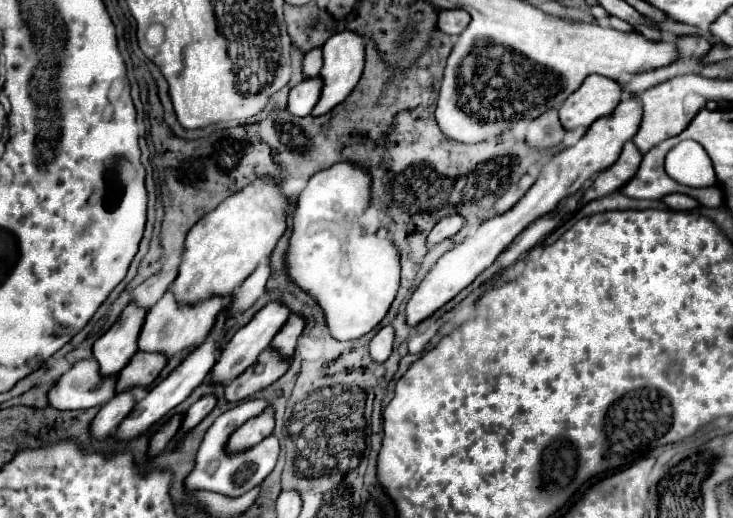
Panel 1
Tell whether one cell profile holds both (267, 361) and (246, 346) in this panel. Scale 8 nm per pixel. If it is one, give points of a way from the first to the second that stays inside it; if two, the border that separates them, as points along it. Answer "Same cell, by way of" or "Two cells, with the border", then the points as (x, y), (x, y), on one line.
Two cells, with the border (226, 384), (249, 369), (258, 359), (260, 352), (271, 345)

